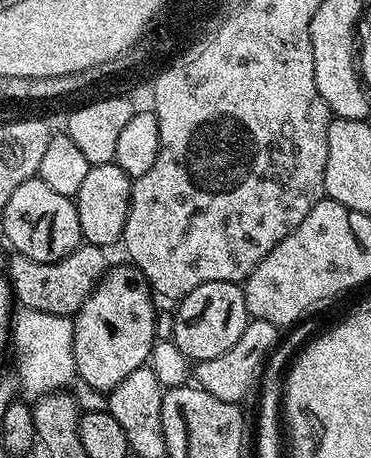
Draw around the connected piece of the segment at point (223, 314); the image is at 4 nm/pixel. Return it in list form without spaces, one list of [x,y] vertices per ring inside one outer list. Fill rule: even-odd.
[[[203,282],[203,286],[195,286],[191,294],[187,294],[176,305],[177,313],[173,316],[173,335],[171,341],[189,362],[219,358],[219,354],[227,354],[243,338],[243,330],[247,330],[250,322],[245,290],[240,283]]]

